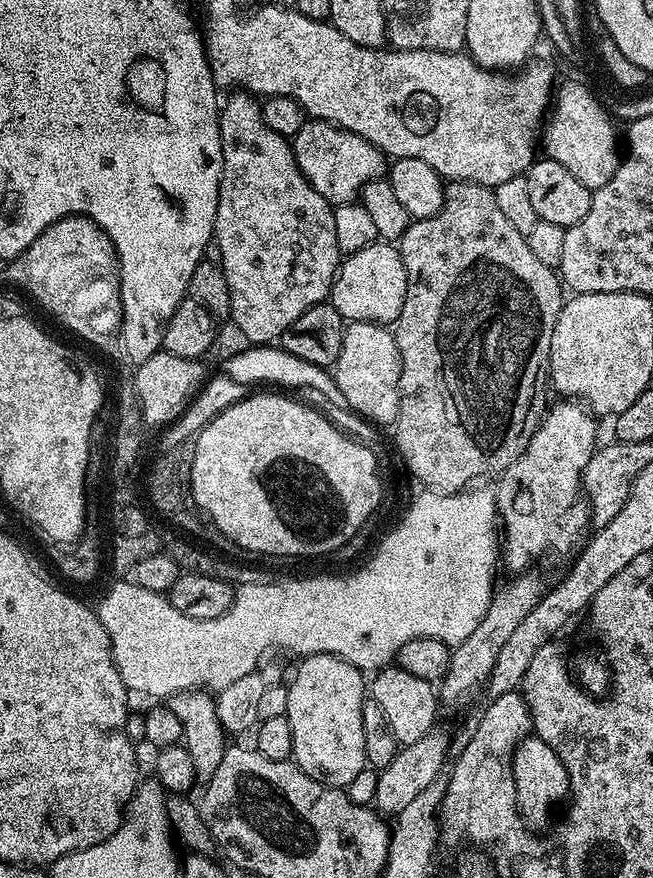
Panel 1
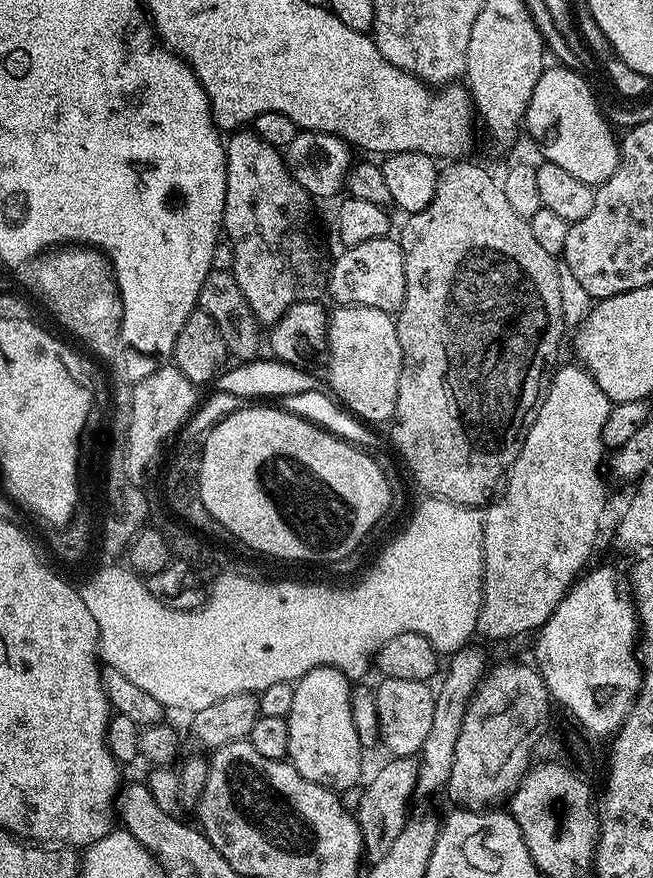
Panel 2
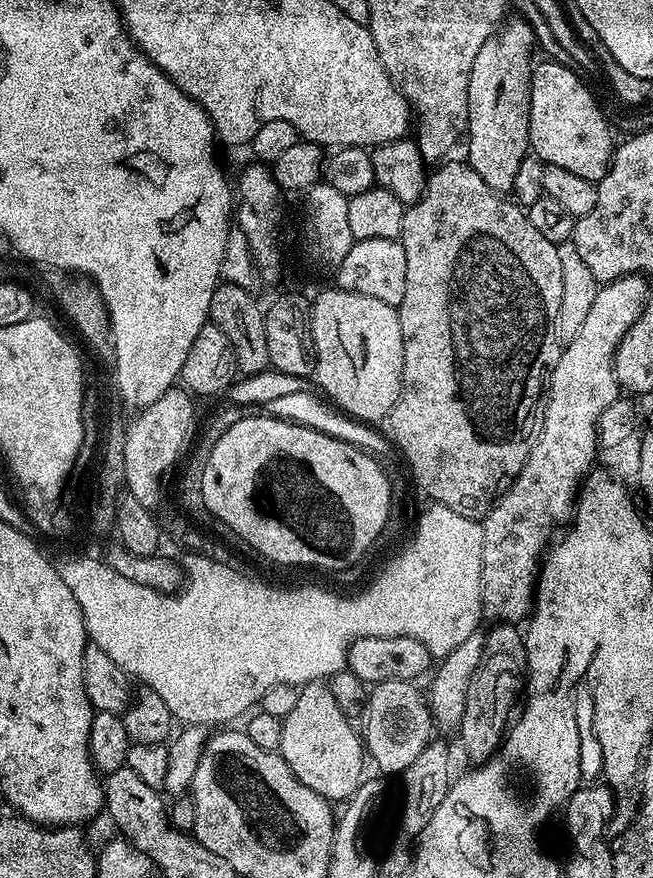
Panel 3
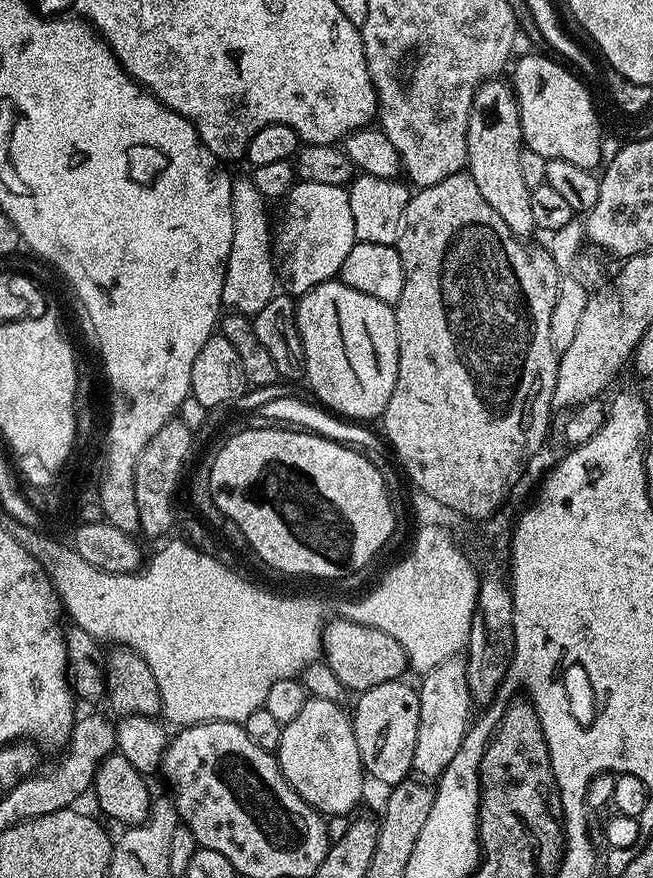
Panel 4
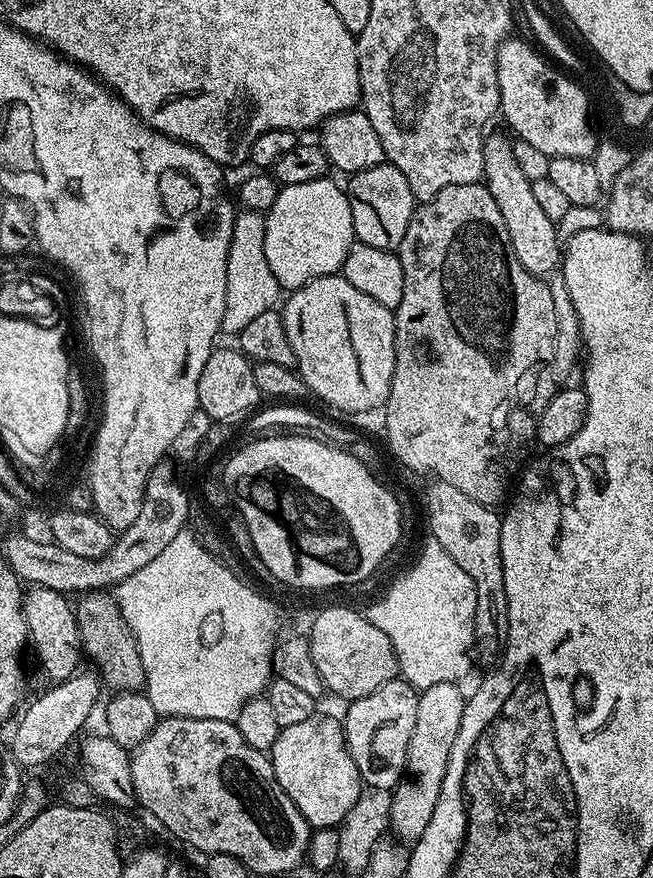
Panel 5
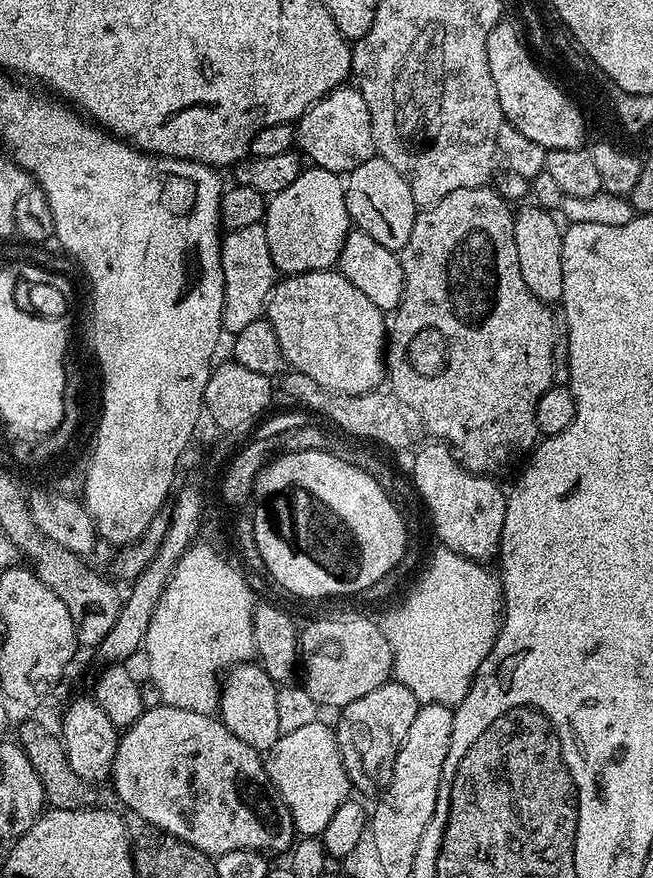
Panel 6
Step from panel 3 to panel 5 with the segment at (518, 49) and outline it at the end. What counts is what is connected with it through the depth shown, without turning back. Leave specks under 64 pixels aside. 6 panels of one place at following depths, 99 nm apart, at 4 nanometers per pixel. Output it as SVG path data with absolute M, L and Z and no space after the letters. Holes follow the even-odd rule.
M504 136L484 137L484 187L490 190L490 198L498 205L502 214L502 222L506 222L506 234L510 234L510 246L530 274L541 278L547 277L547 272L557 271L562 260L562 241L556 235L556 221L546 218L539 203L532 193L532 181L522 174L518 162L514 159L512 140Z

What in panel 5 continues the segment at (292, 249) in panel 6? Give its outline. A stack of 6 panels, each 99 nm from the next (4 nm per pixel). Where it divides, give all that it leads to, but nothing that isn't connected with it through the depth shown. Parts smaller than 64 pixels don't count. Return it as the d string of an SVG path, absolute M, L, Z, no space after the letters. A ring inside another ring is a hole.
M332 178L315 180L314 182L298 182L298 186L283 185L276 193L276 201L270 211L264 216L264 225L266 226L266 263L270 265L270 271L274 273L274 278L278 278L281 289L291 290L306 286L306 282L314 282L314 278L323 276L335 276L343 269L346 262L346 254L351 250L356 235L354 234L354 218L350 218L350 202L348 193L343 187L340 188L332 181Z

